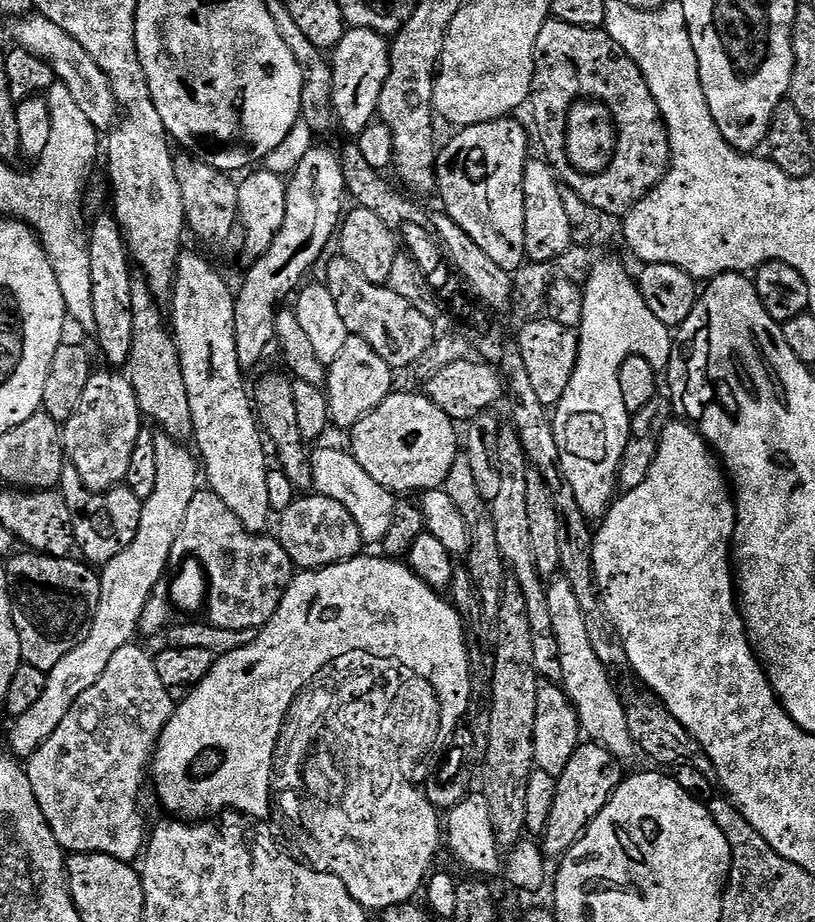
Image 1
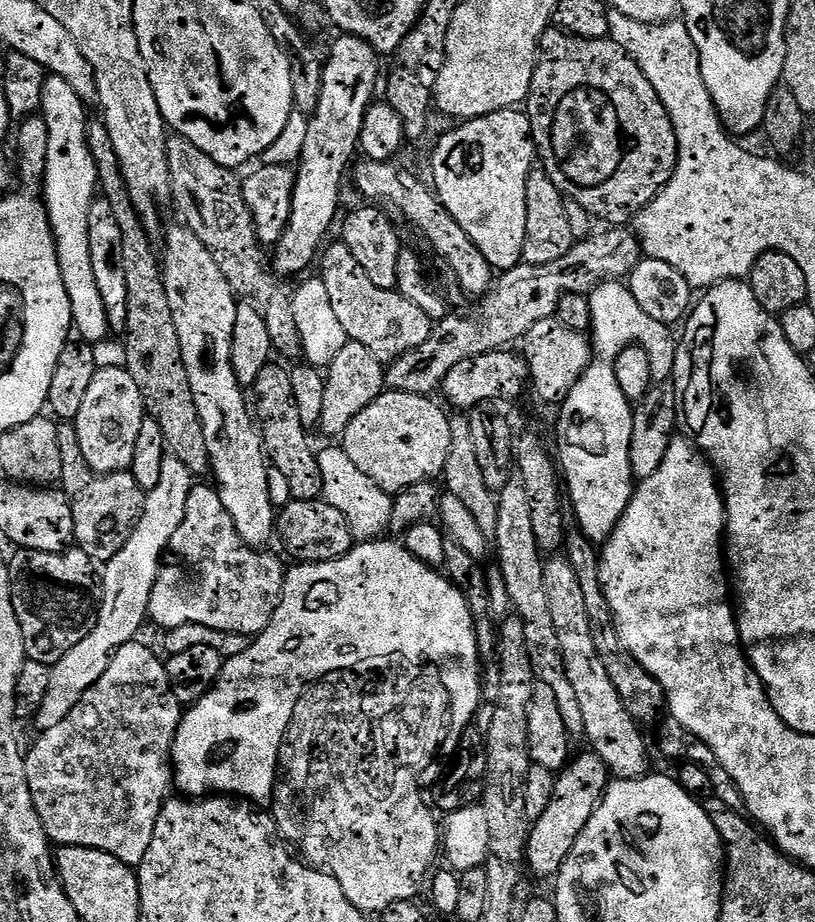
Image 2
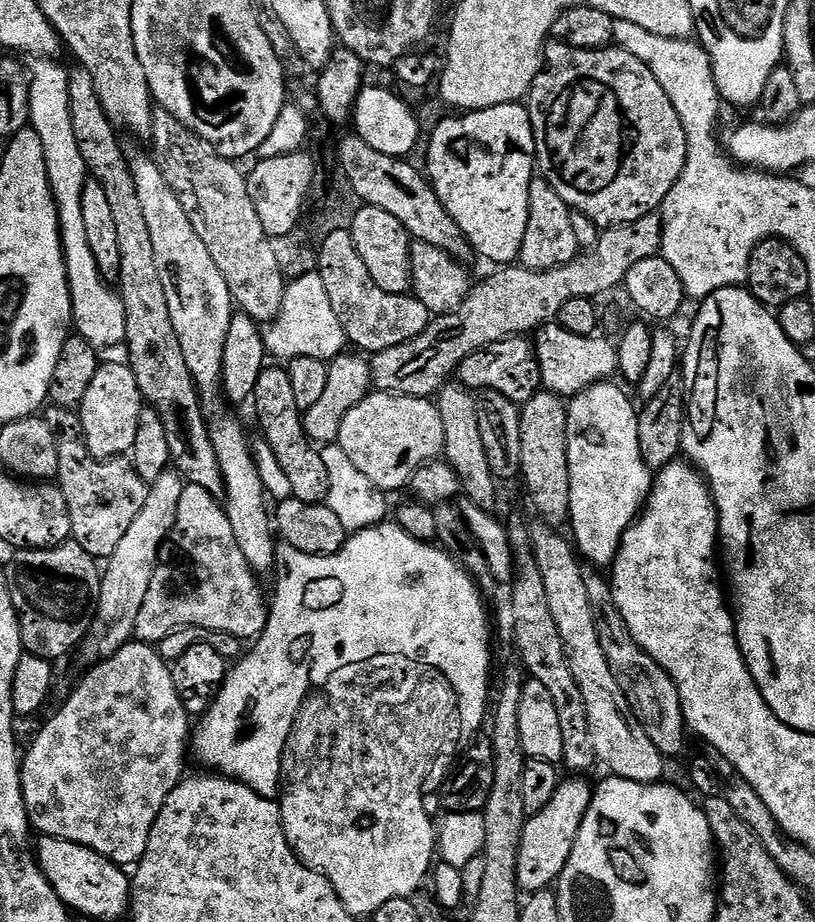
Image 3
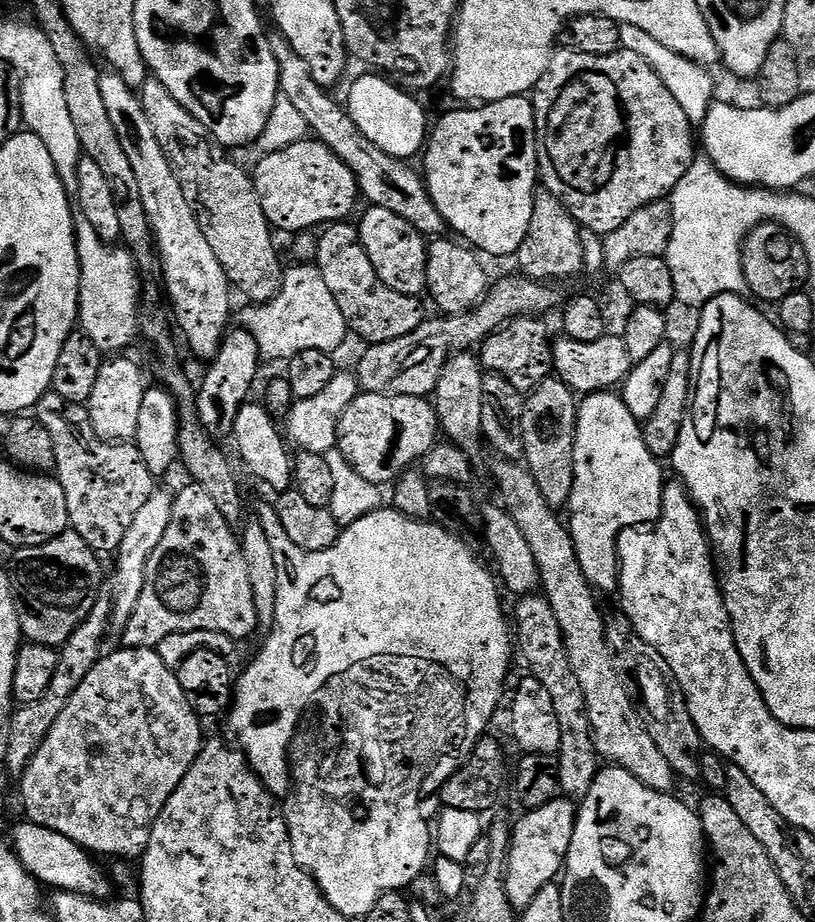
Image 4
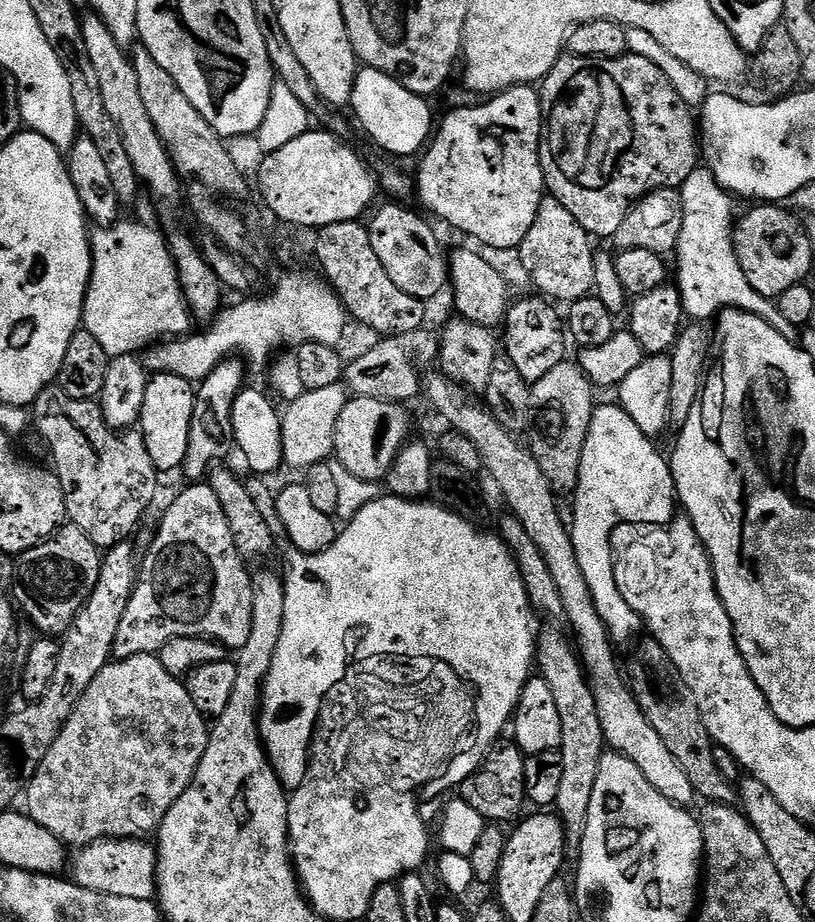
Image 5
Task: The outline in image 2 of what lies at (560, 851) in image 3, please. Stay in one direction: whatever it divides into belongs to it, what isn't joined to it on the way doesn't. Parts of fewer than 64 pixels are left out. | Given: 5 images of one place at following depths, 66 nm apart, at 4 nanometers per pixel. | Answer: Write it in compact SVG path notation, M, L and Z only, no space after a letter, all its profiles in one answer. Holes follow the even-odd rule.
M591 750L585 752L585 756L569 759L568 765L558 773L550 806L546 806L542 818L531 821L526 857L526 868L531 875L533 872L536 876L554 878L560 873L570 850L574 850L574 842L578 842L586 822L590 822L608 788L610 773L606 762L602 762L602 758Z

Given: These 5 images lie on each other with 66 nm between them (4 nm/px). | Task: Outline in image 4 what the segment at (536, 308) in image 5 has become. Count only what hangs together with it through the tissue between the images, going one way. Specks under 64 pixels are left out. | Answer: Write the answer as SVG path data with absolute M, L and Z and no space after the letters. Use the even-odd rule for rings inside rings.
M520 316L492 333L478 348L478 359L489 373L506 378L514 390L533 392L541 382L553 375L552 345L554 336L548 333L540 316Z

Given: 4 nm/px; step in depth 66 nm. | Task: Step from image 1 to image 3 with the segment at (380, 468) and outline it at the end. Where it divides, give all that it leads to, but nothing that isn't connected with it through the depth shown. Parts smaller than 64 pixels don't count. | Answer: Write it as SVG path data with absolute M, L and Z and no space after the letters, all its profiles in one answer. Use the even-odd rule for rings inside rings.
M373 390L342 418L338 443L360 473L384 493L392 494L395 488L405 487L423 464L443 453L442 418L431 399Z

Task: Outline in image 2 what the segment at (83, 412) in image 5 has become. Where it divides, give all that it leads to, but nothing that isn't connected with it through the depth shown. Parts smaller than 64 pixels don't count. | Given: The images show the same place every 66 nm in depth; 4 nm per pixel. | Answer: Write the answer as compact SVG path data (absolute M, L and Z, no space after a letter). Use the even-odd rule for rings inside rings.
M64 422L58 427L58 442L62 446L62 474L59 483L68 495L70 510L74 514L74 534L76 544L93 562L107 562L126 546L130 534L136 529L140 515L144 512L145 493L134 479L131 471L105 472L92 471L82 458L78 446L75 427Z

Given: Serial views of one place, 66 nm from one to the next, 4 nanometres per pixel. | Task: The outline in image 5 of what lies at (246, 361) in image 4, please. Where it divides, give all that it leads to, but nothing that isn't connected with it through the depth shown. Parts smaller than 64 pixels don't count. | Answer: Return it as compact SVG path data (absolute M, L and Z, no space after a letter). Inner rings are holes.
M229 358L221 362L206 379L199 381L196 388L194 414L190 422L190 446L182 469L183 475L189 476L187 478L189 481L203 481L214 466L227 461L224 459L234 452L235 434L231 415L234 414L235 399L246 387L244 368L246 369L246 364L243 359Z

